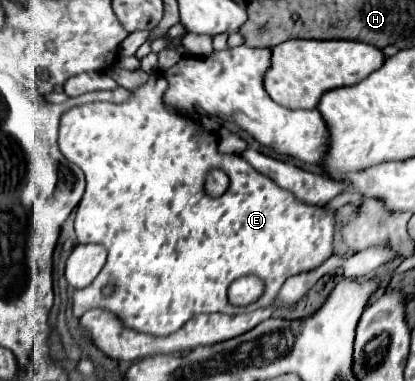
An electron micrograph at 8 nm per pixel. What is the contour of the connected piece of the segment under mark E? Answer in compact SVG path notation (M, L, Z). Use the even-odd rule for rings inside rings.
M150 74L150 80L136 88L132 98L124 104L114 104L114 102L90 102L90 104L82 104L82 106L74 106L72 110L68 110L64 116L62 116L62 122L60 122L60 150L62 154L74 162L76 166L80 166L86 174L86 192L78 204L78 210L76 210L76 220L74 220L74 226L76 226L76 236L78 236L78 242L98 242L102 246L106 246L108 250L108 260L102 268L102 272L94 278L94 282L82 290L76 290L74 296L72 296L72 314L74 318L80 318L86 310L92 310L92 308L100 308L100 310L108 310L112 314L118 316L118 320L122 320L122 324L134 332L140 332L140 334L150 334L150 336L156 336L156 338L162 338L162 336L170 336L174 334L176 330L180 330L190 318L198 316L198 314L212 314L212 312L222 312L222 314L240 314L240 308L236 306L230 306L228 304L228 298L226 298L226 290L228 286L236 280L236 272L250 272L250 274L256 274L260 276L264 282L266 282L266 292L264 296L254 302L252 306L244 308L246 312L250 310L258 310L258 308L268 308L268 306L274 306L276 302L276 296L278 296L278 290L280 286L284 284L286 278L290 276L296 276L296 274L302 274L302 272L310 272L314 268L318 268L322 262L327 260L333 253L333 240L335 235L335 213L334 210L328 210L328 208L318 208L318 206L310 206L310 204L304 204L300 200L294 198L292 192L276 186L268 176L260 174L258 170L254 170L242 156L228 156L228 154L220 154L216 150L216 136L212 132L202 132L192 120L180 116L180 114L170 114L164 110L164 104L162 104L162 94L164 90L168 88L168 82L160 76L160 74ZM210 170L222 170L230 176L230 186L228 190L218 196L218 198L212 198L206 194L204 190L204 182L206 182L206 174ZM106 284L114 284L114 294L112 296L102 296L102 288Z

